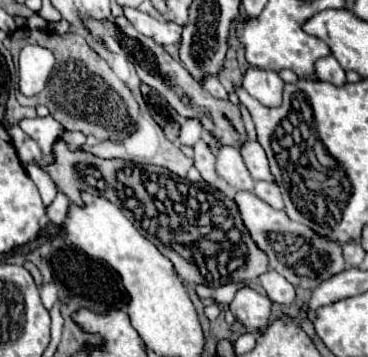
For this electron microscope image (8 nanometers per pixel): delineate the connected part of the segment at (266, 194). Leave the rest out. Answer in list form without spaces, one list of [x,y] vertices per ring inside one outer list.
[[[258,181],[254,193],[256,193],[262,201],[266,201],[270,207],[274,207],[274,209],[284,209],[284,201],[282,201],[282,195],[280,195],[280,189],[278,189],[276,183]]]

